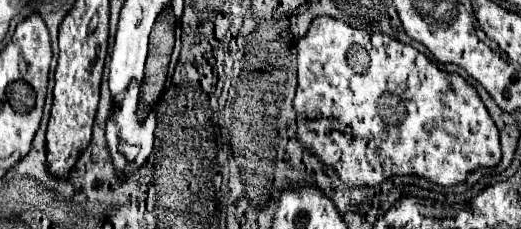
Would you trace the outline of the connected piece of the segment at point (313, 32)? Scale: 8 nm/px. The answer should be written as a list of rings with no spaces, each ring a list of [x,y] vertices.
[[[318,16],[318,20],[312,20],[306,36],[296,40],[296,60],[296,136],[308,152],[314,152],[314,156],[330,166],[350,188],[378,186],[392,176],[404,174],[422,176],[434,184],[450,186],[466,182],[468,174],[476,168],[492,168],[502,160],[498,128],[478,92],[460,74],[440,70],[412,46],[386,34],[354,30],[330,16]]]

